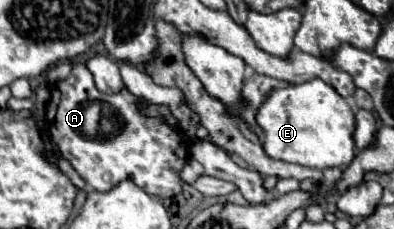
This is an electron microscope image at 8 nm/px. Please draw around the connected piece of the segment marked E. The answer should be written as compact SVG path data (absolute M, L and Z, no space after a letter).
M322 79L272 89L256 113L256 123L264 131L262 147L272 159L316 169L346 167L354 159L354 111Z

